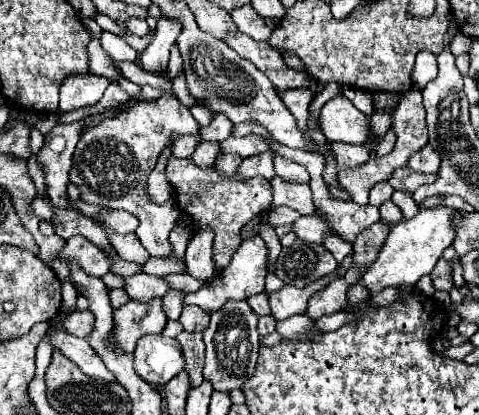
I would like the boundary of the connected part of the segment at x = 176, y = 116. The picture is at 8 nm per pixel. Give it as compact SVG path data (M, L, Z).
M134 61L116 63L118 71L136 84L150 85L168 90L154 101L138 101L132 109L120 113L114 119L106 119L96 127L84 129L74 151L74 161L70 169L70 181L82 189L82 201L104 205L110 209L130 211L140 219L140 243L152 257L168 257L172 247L168 233L172 231L176 219L182 215L175 199L169 199L162 205L150 203L146 199L146 179L154 169L158 157L166 147L170 147L178 137L192 135L198 141L204 141L196 119L190 109L184 107L172 93L172 83L165 77L148 75Z

